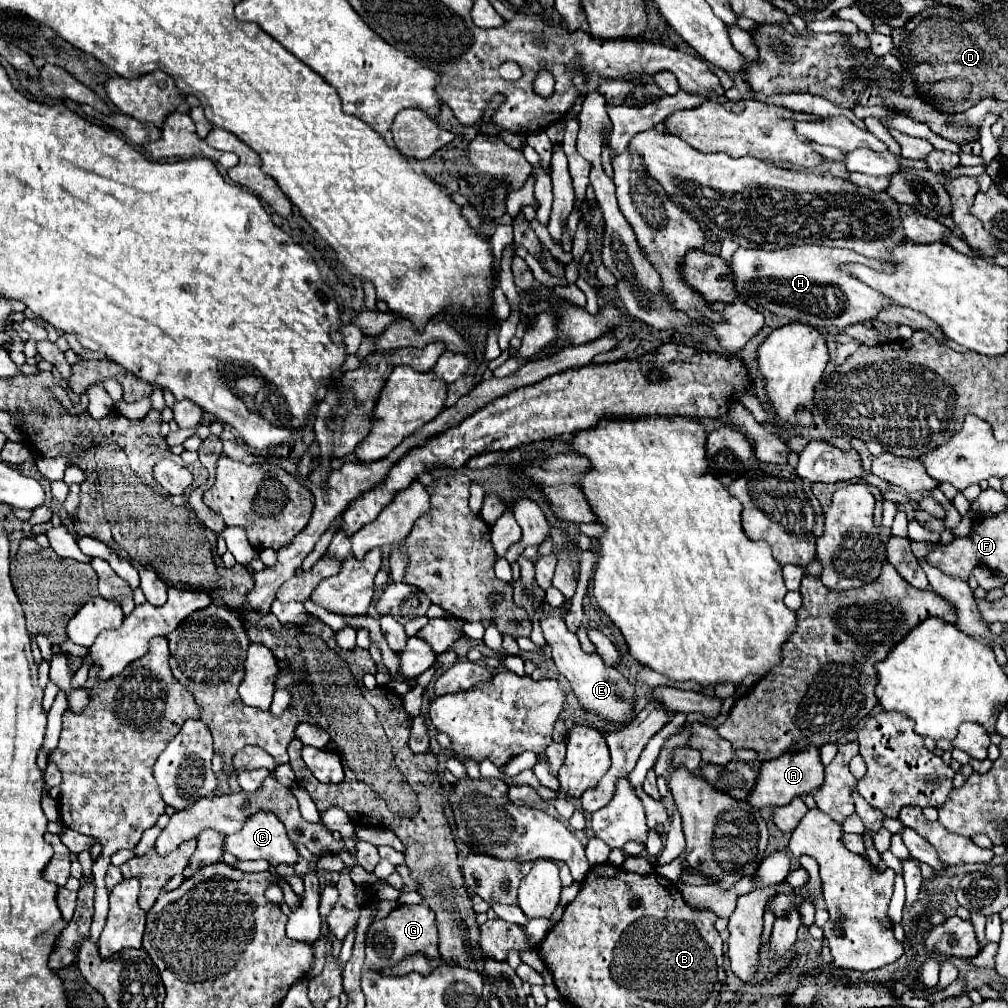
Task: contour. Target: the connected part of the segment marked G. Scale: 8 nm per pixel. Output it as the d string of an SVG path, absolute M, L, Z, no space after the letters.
M400 905L386 919L374 923L374 937L366 931L366 967L368 969L384 969L396 965L404 955L410 953L426 953L432 959L440 959L438 953L438 931L434 911L428 905Z

